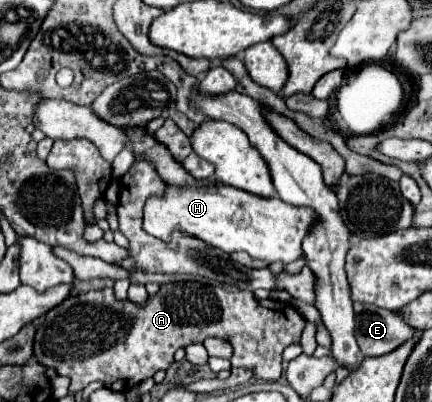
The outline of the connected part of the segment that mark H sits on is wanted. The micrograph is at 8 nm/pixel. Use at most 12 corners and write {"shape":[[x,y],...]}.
{"shape":[[167,186],[143,228],[295,262],[311,208],[239,188]]}

